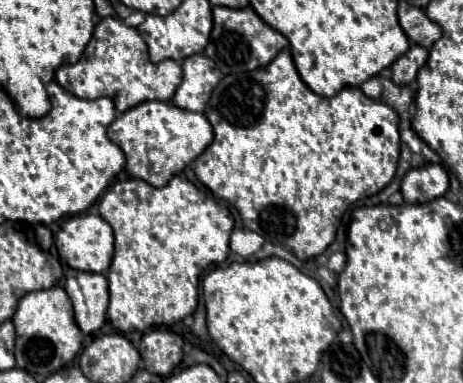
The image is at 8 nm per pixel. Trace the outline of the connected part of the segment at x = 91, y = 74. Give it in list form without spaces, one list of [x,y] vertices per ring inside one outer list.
[[[105,17],[97,23],[83,57],[75,65],[59,67],[55,77],[63,89],[81,99],[111,97],[117,111],[123,113],[143,101],[169,101],[181,83],[181,75],[181,65],[173,59],[151,63],[147,57],[147,45],[133,27],[125,25],[121,19]]]

